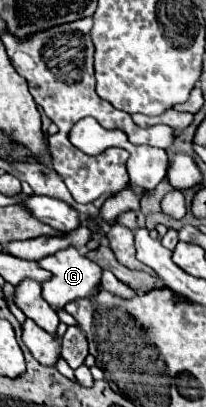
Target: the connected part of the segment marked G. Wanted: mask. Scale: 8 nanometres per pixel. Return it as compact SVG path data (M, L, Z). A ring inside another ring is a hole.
M74 247L46 255L38 265L52 273L50 281L42 283L42 297L54 309L64 307L74 299L94 295L102 277L102 269Z

